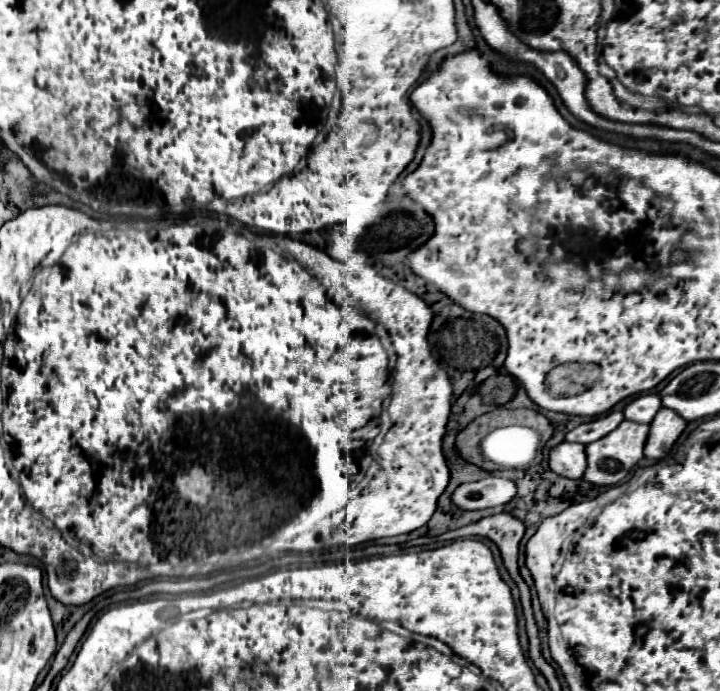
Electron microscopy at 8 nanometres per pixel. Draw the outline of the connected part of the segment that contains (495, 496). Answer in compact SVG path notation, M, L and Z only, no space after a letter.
M489 476L485 480L467 482L455 488L451 502L461 510L483 510L509 502L517 494L517 488L511 480Z

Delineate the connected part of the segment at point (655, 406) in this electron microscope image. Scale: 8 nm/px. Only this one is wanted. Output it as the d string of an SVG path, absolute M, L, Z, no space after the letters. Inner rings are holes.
M647 392L647 394L641 394L641 396L633 398L625 406L623 414L631 422L649 424L655 418L655 414L659 412L659 408L661 408L661 398L657 394L653 394L653 392Z

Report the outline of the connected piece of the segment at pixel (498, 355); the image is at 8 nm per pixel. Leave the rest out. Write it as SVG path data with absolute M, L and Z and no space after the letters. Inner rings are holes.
M417 282L417 294L429 304L433 310L433 322L429 328L429 346L433 356L445 368L451 384L453 384L453 414L459 414L465 402L473 396L477 384L493 374L501 374L503 360L507 356L507 338L505 330L499 322L485 314L471 314L451 302L445 294L435 290L427 282Z

